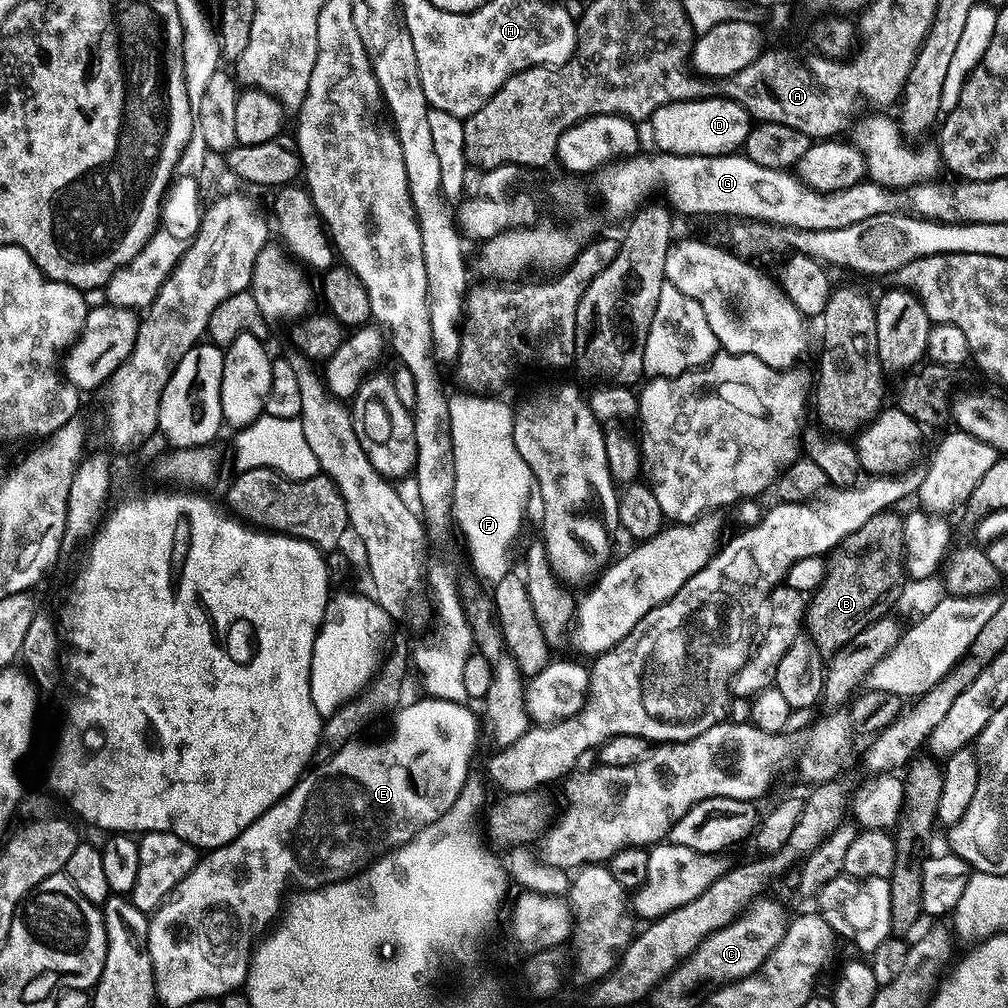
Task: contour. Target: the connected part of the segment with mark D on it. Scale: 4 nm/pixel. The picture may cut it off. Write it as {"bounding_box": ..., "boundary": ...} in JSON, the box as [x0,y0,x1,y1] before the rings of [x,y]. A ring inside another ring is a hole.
{"bounding_box":[650,100,754,156],"boundary":[[[673,100],[654,110],[650,117],[652,140],[662,152],[675,156],[723,156],[743,149],[754,121],[745,108],[733,100]]]}

